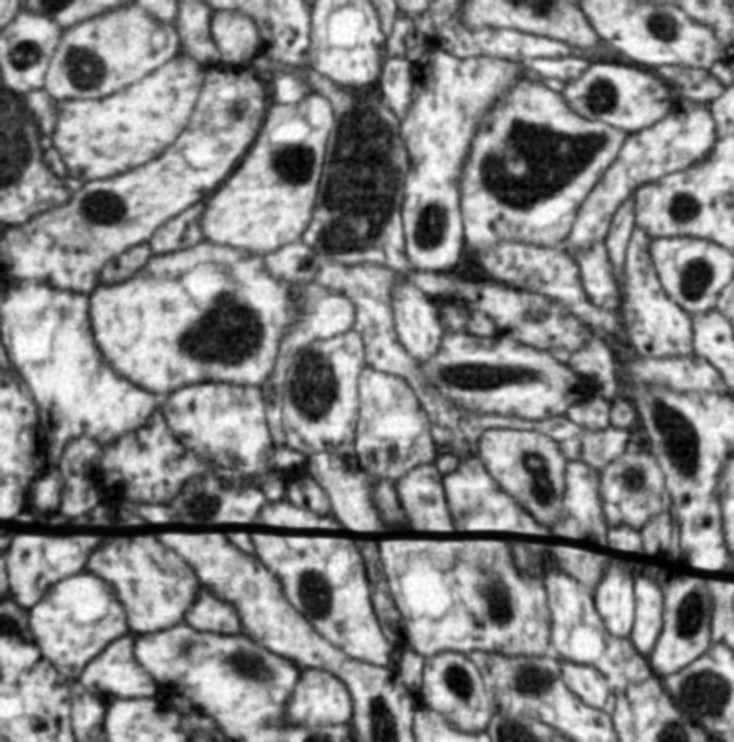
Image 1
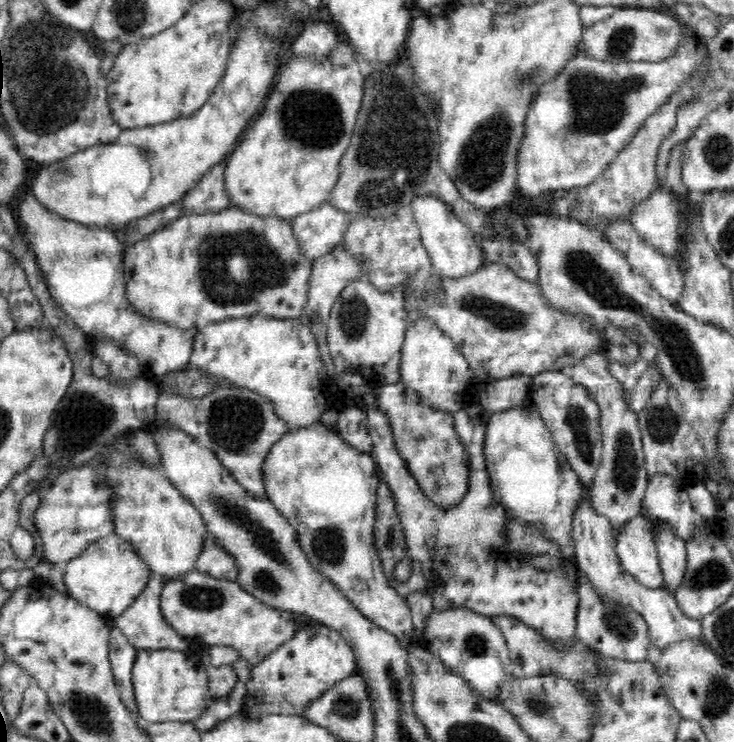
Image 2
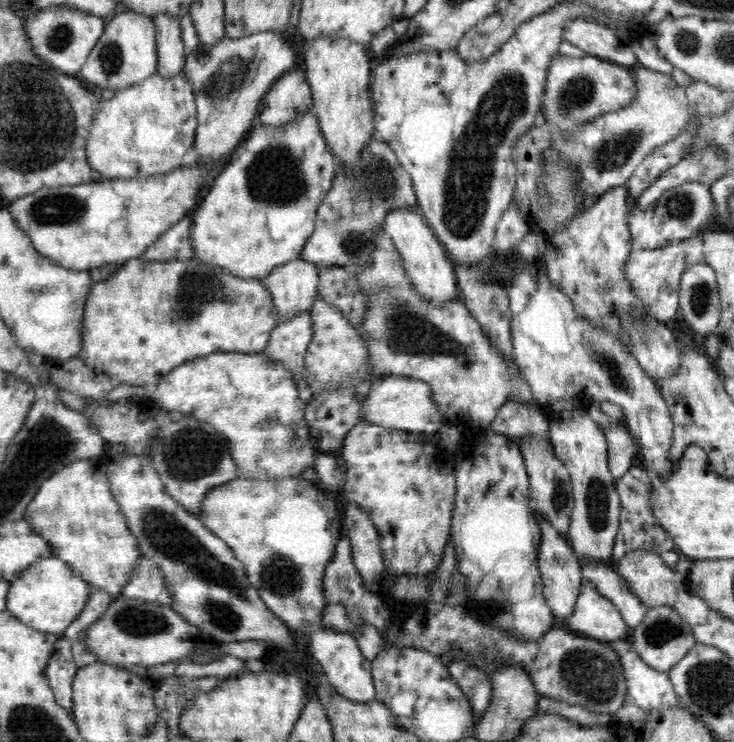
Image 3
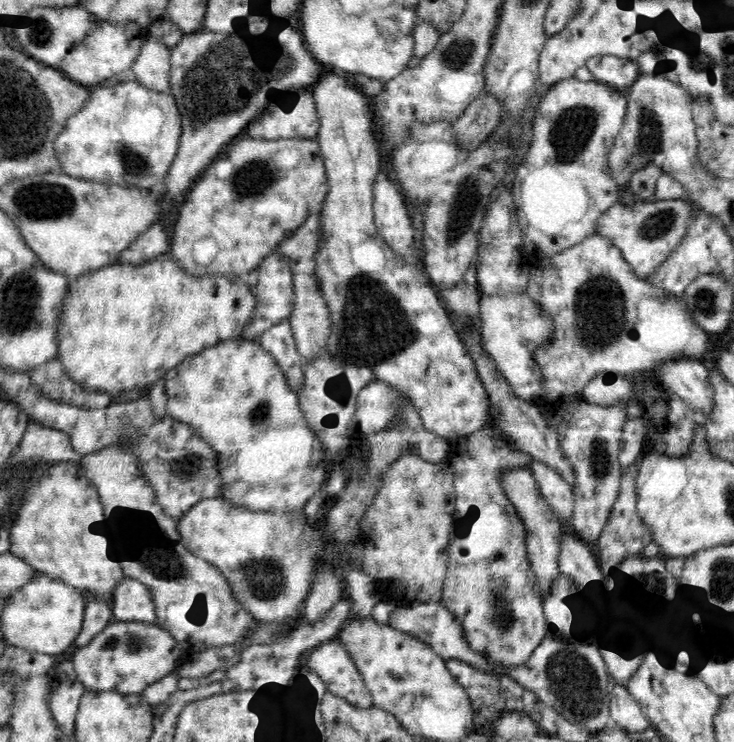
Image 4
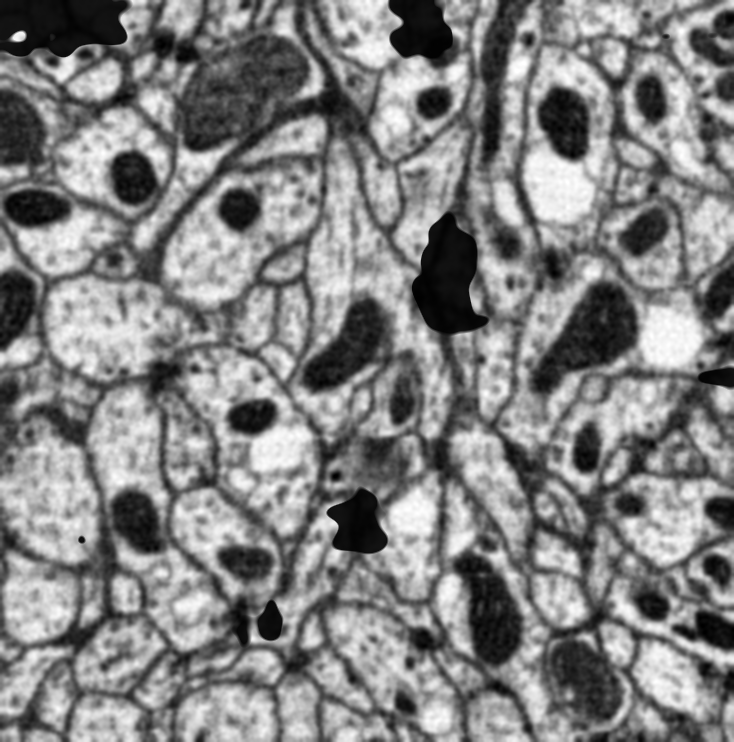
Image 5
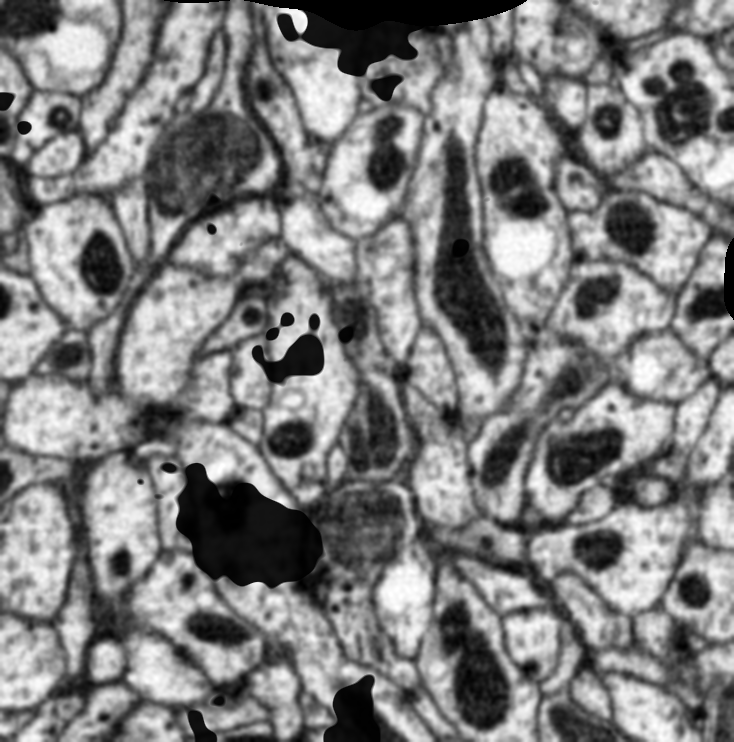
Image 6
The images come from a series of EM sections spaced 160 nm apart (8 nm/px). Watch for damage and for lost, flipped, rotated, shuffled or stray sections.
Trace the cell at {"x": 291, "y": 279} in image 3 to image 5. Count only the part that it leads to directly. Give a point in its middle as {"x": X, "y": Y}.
{"x": 253, "y": 318}

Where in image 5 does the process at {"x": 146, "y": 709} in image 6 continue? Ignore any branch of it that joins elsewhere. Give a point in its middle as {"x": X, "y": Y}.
{"x": 161, "y": 686}

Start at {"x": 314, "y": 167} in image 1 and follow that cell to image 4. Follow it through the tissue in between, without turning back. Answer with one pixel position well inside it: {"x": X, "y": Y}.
{"x": 247, "y": 204}

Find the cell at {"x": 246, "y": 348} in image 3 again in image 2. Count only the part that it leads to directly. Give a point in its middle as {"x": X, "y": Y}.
{"x": 198, "y": 270}

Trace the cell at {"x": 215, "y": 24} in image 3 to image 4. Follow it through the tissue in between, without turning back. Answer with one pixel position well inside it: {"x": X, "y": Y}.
{"x": 187, "y": 8}

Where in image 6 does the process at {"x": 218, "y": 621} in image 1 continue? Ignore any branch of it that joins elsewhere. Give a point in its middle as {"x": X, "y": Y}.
{"x": 106, "y": 665}

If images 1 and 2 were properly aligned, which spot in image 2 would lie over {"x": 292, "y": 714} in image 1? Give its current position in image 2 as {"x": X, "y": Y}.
{"x": 304, "y": 661}

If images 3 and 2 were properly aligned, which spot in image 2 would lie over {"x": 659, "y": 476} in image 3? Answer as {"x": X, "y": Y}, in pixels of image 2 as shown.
{"x": 687, "y": 410}

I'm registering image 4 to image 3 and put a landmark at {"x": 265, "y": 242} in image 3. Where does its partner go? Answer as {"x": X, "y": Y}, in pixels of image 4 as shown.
{"x": 261, "y": 227}

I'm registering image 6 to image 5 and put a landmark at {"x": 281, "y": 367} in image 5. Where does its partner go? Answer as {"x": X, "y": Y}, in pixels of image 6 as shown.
{"x": 256, "y": 426}

